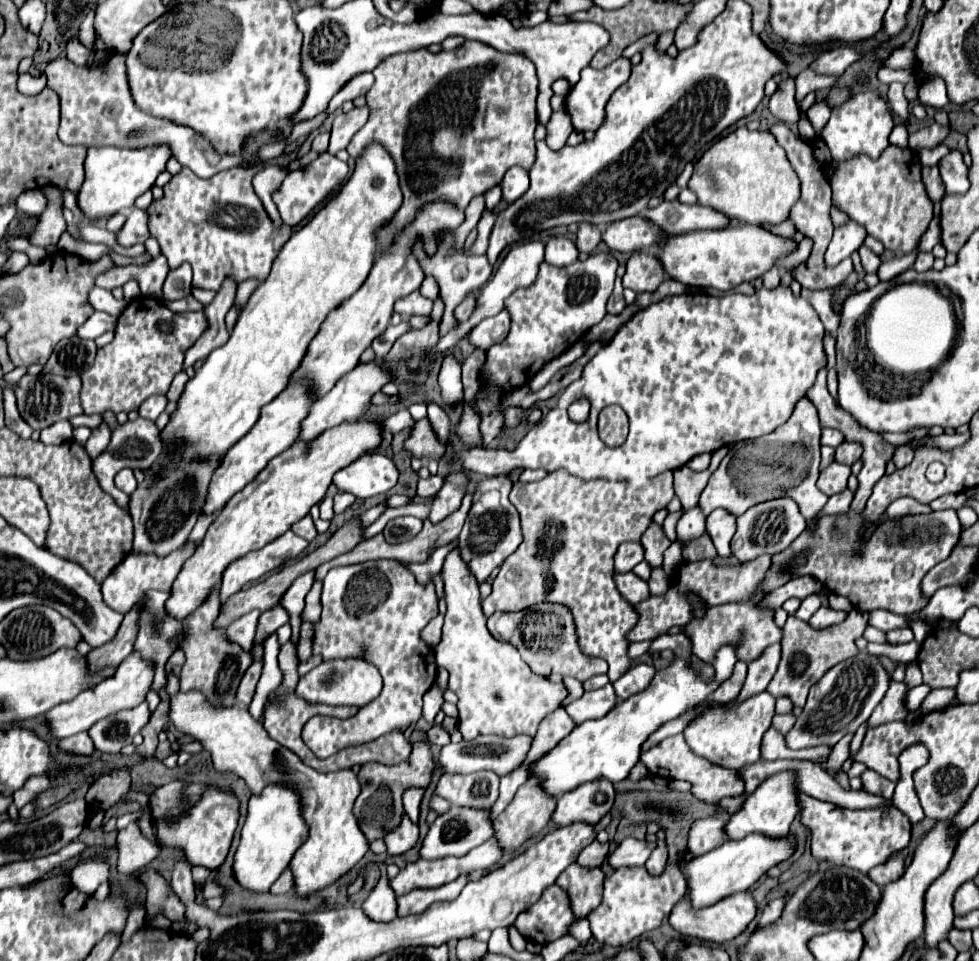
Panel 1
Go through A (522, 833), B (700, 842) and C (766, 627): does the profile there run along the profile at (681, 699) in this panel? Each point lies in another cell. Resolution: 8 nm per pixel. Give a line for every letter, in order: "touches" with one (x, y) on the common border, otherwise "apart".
A: touches (541, 787)
B: apart
C: touches (723, 647)

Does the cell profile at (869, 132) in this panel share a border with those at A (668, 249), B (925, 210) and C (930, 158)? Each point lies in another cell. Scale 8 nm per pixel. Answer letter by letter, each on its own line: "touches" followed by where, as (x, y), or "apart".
A: apart
B: touches (861, 155)
C: apart

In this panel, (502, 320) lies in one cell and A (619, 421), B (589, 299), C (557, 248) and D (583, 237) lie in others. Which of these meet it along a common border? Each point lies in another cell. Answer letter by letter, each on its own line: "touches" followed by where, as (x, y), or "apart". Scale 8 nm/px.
A: apart
B: touches (508, 330)
C: apart
D: apart

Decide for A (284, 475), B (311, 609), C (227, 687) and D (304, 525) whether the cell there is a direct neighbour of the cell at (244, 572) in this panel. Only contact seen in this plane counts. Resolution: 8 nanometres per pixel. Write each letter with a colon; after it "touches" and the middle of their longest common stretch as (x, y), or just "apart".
A: touches (247, 553)
B: apart
C: touches (219, 596)
D: touches (300, 535)

